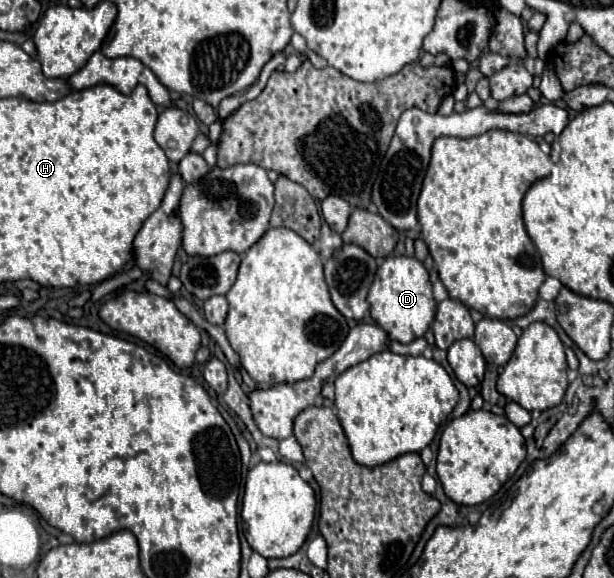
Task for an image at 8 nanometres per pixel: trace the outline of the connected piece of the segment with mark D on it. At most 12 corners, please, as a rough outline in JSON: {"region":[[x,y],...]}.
{"region":[[389,255],[367,301],[399,343],[435,317],[429,275],[415,257]]}

